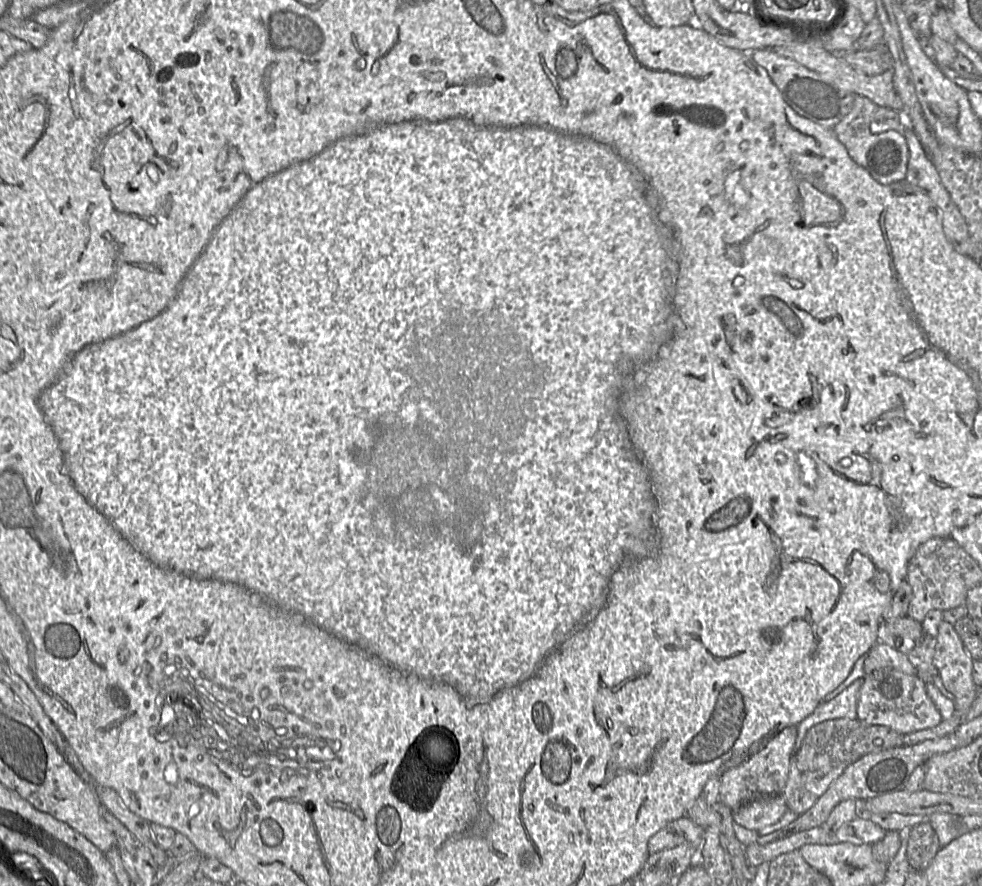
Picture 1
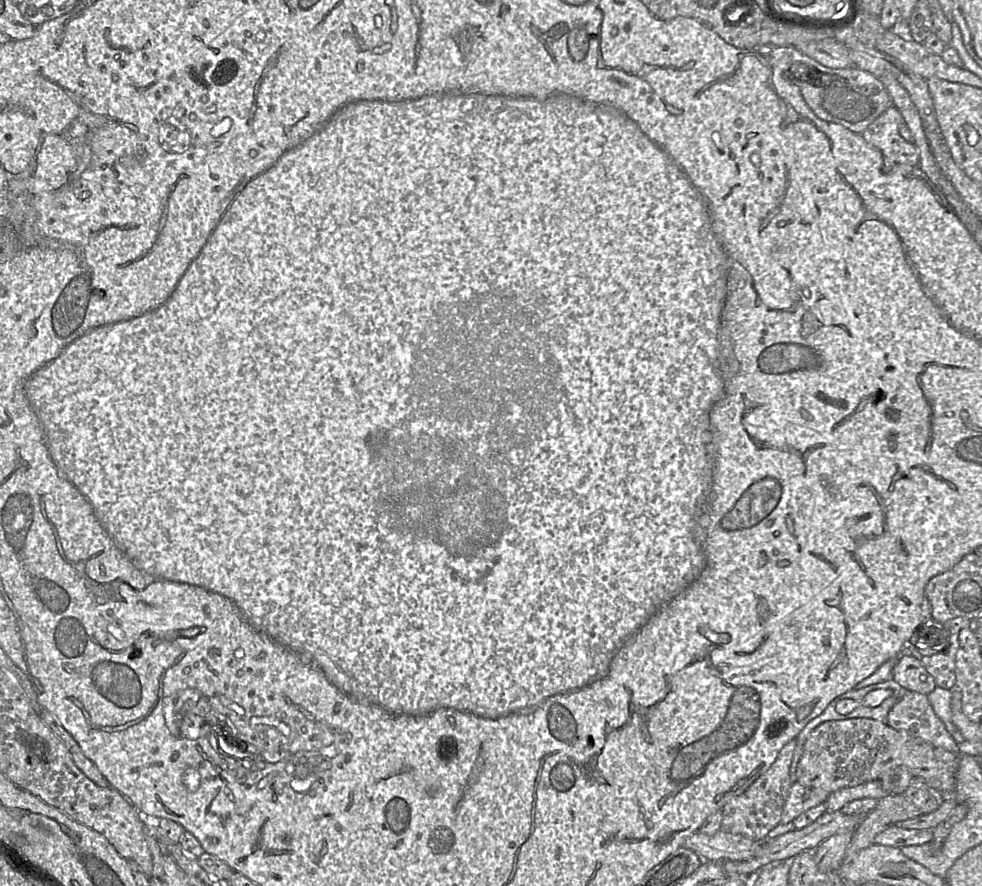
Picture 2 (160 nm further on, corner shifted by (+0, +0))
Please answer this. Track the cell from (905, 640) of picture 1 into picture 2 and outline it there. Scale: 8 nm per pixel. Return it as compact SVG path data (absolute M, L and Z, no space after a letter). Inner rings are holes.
M933 619L924 620L900 655L918 658L945 650L949 645L949 634L944 624Z

